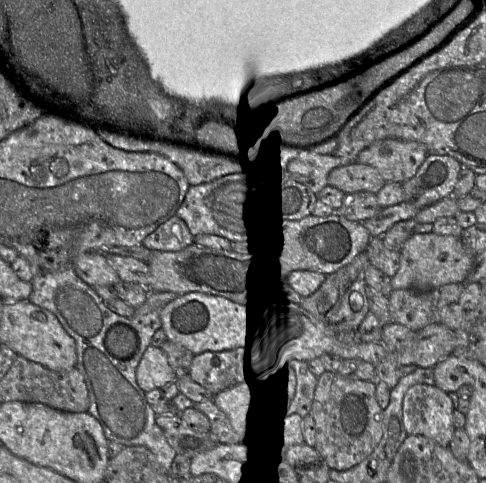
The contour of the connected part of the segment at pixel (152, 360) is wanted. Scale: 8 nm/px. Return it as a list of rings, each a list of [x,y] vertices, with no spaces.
[[[152,344],[145,350],[136,369],[136,381],[144,391],[161,389],[170,382],[176,381],[176,375],[161,347]]]

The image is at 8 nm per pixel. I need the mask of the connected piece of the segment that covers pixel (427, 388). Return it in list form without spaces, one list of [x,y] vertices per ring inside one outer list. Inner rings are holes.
[[[434,385],[412,386],[403,400],[402,422],[407,436],[423,436],[449,448],[455,427],[453,401]]]

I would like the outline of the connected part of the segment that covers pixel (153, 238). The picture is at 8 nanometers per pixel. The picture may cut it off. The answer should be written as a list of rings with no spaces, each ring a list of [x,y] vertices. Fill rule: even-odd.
[[[173,216],[149,234],[142,244],[152,251],[180,251],[194,243],[186,223]]]

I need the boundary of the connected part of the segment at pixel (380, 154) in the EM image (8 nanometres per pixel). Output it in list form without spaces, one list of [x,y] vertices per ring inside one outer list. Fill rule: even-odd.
[[[385,139],[363,149],[356,162],[377,169],[385,182],[402,184],[417,173],[428,154],[422,143]]]

